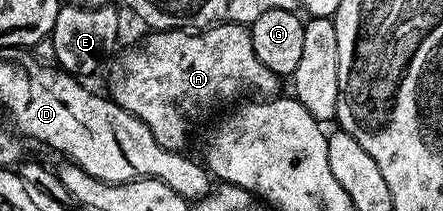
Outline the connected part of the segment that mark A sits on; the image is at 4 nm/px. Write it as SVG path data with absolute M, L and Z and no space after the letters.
M222 22L201 29L199 32L186 30L158 30L149 33L149 38L141 46L119 55L120 63L112 74L110 97L126 112L138 116L146 128L154 134L154 140L167 150L183 151L188 137L192 134L192 122L200 122L211 110L224 106L227 102L235 103L243 90L257 90L260 96L272 96L282 82L281 75L270 72L254 52L252 32L247 25L238 22Z

